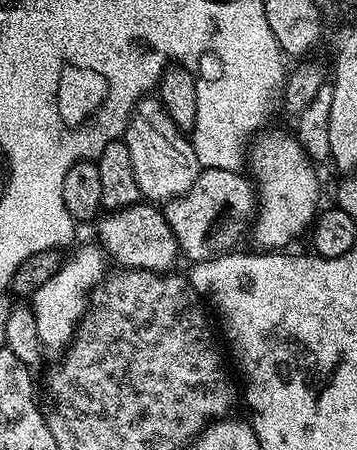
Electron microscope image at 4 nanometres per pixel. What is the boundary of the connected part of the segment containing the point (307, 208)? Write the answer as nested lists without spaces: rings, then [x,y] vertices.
[[[269,129],[255,136],[248,145],[249,176],[256,190],[252,234],[259,250],[282,251],[289,246],[286,245],[289,241],[296,240],[301,233],[303,236],[318,216],[320,181],[318,185],[318,173],[314,170],[317,168],[300,147],[297,136],[293,132],[285,133],[282,129]]]

